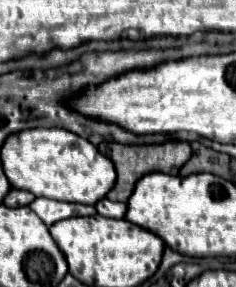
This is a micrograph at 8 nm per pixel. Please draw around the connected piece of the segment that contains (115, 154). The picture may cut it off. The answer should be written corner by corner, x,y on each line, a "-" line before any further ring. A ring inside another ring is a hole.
112,142
108,146
108,156
110,160
114,162
114,168
116,168
116,184
114,188
106,194
106,198
110,200
118,200
118,202
128,202
132,190
134,190
134,184
140,176
144,174
150,174
150,172
170,172
170,166
172,166
172,174
178,174
178,170
182,168
182,164
190,158
190,144
188,142
164,142
164,144
116,144

